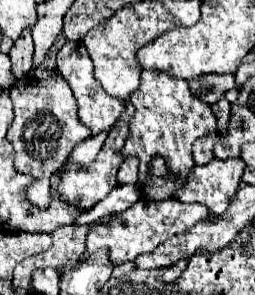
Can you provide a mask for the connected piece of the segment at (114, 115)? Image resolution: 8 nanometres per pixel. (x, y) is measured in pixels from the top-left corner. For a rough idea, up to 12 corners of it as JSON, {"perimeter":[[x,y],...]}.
{"perimeter":[[66,41],[58,73],[94,133],[110,131],[126,109],[94,78],[84,43]]}

